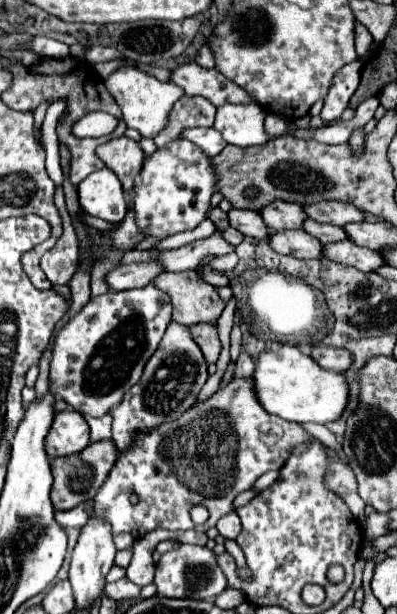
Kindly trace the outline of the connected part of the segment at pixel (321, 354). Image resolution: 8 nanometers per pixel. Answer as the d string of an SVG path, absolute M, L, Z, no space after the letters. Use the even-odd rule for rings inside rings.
M314 346L310 350L310 356L314 358L314 362L318 362L322 368L332 370L332 372L344 372L352 358L350 352L344 348L328 348L328 346Z

